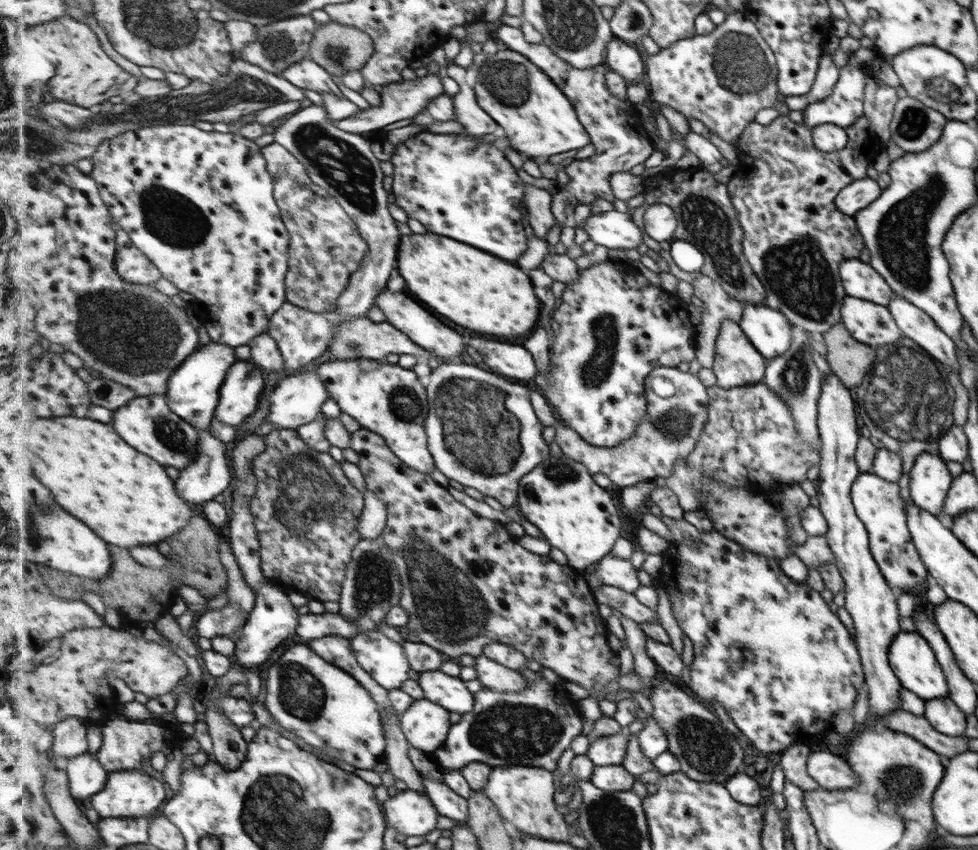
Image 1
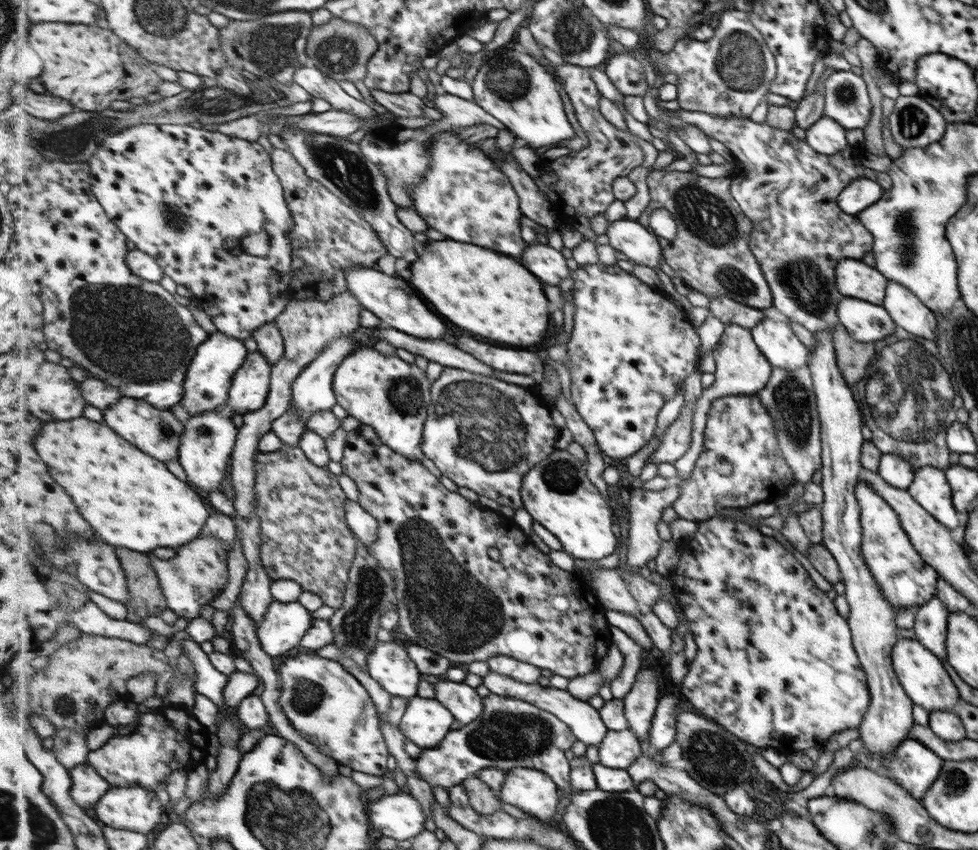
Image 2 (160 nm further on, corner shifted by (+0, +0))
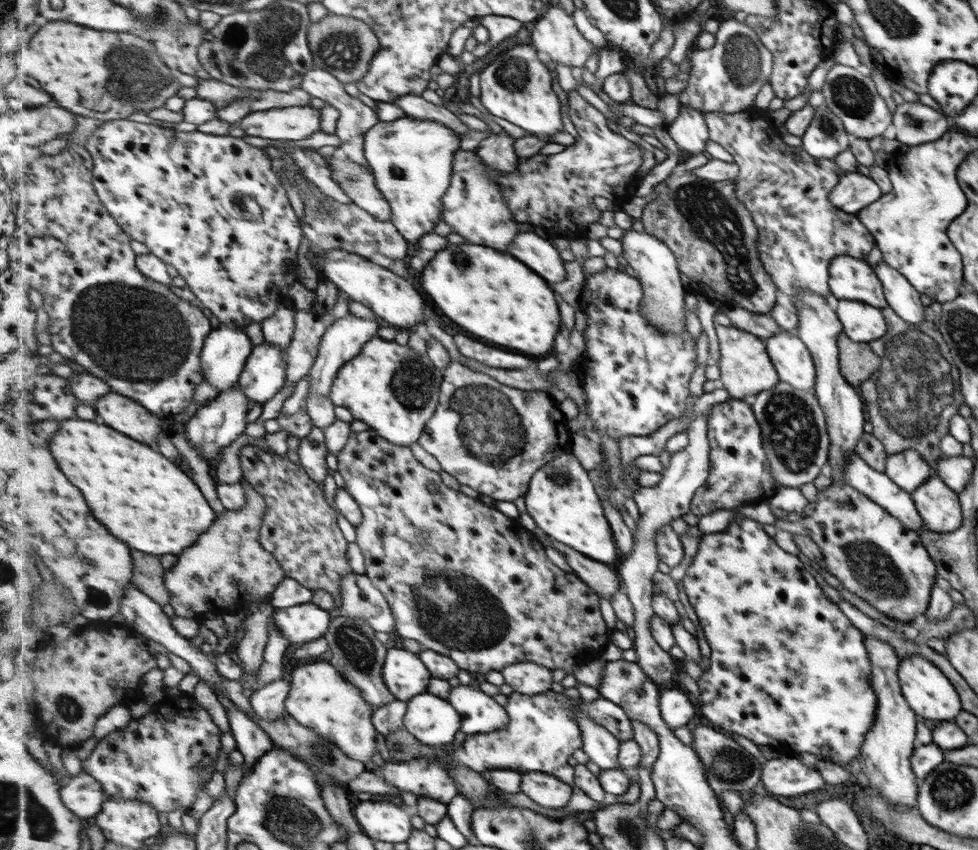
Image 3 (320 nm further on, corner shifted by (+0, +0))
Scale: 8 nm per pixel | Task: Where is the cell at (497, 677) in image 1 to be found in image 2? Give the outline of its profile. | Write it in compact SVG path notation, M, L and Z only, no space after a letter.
M490 669L489 673L484 677L484 685L498 696L528 702L536 705L541 710L555 714L572 728L573 734L575 734L579 741L589 746L599 748L600 744L605 740L607 733L610 731L607 729L607 726L603 724L597 708L593 708L588 702L574 698L567 689L560 690L559 688L550 686L541 686L539 683L525 684L509 676L493 672Z

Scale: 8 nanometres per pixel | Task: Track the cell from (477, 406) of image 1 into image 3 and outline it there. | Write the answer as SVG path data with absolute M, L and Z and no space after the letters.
M452 362L444 370L440 405L425 427L424 435L418 443L436 456L442 464L442 470L454 476L460 484L470 486L494 501L513 502L525 496L533 475L541 467L573 450L572 430L557 428L559 424L565 422L565 416L559 404L551 400L549 395L547 392L523 392L517 388L509 388L483 372L475 372L459 362Z

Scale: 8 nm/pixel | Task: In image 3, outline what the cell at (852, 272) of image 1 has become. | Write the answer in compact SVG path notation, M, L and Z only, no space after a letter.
M839 255L833 260L833 268L828 268L829 292L837 300L856 300L863 304L882 309L888 303L884 299L883 285L876 276L875 269L857 257Z

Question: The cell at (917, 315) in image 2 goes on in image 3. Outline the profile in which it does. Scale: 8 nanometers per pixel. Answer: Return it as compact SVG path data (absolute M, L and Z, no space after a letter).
M883 261L872 266L883 285L884 299L893 312L909 324L919 324L924 317L924 306L919 301L919 293L907 279Z

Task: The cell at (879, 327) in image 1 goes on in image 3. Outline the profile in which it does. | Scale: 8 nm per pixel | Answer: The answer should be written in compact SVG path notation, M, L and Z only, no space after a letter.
M838 300L835 311L849 340L868 343L885 334L885 317L873 305L856 300Z

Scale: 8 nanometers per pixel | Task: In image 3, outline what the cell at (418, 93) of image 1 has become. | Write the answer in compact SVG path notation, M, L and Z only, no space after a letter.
M309 106L253 112L239 126L249 136L303 140L315 132L321 132L321 112Z

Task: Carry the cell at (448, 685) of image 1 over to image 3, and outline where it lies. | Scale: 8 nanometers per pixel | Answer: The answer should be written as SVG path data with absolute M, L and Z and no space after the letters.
M460 684L452 688L449 702L462 717L462 731L465 734L495 732L511 722L505 707L495 698L488 696L475 685Z

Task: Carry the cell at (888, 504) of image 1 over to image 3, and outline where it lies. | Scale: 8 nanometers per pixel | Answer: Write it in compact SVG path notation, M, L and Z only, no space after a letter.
M832 482L825 489L817 490L815 500L803 507L802 523L808 536L819 547L819 565L834 576L843 589L863 598L879 613L897 620L898 624L917 619L928 610L936 566L929 560L917 533L881 508L881 505L857 492L852 485Z

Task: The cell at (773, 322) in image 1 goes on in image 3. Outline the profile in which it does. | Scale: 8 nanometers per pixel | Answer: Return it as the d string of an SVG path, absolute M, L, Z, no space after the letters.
M787 331L776 332L763 340L780 382L790 384L795 390L814 391L815 364L804 341Z

